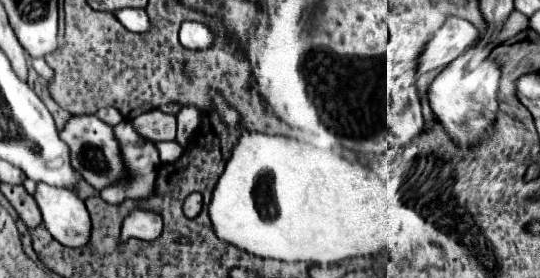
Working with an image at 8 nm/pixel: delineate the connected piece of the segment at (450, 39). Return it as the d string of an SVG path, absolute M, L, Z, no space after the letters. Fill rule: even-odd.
M447 17L445 23L433 33L429 43L425 43L425 51L419 59L419 75L437 67L449 65L455 57L459 57L473 41L477 41L479 31L469 21L461 17Z

